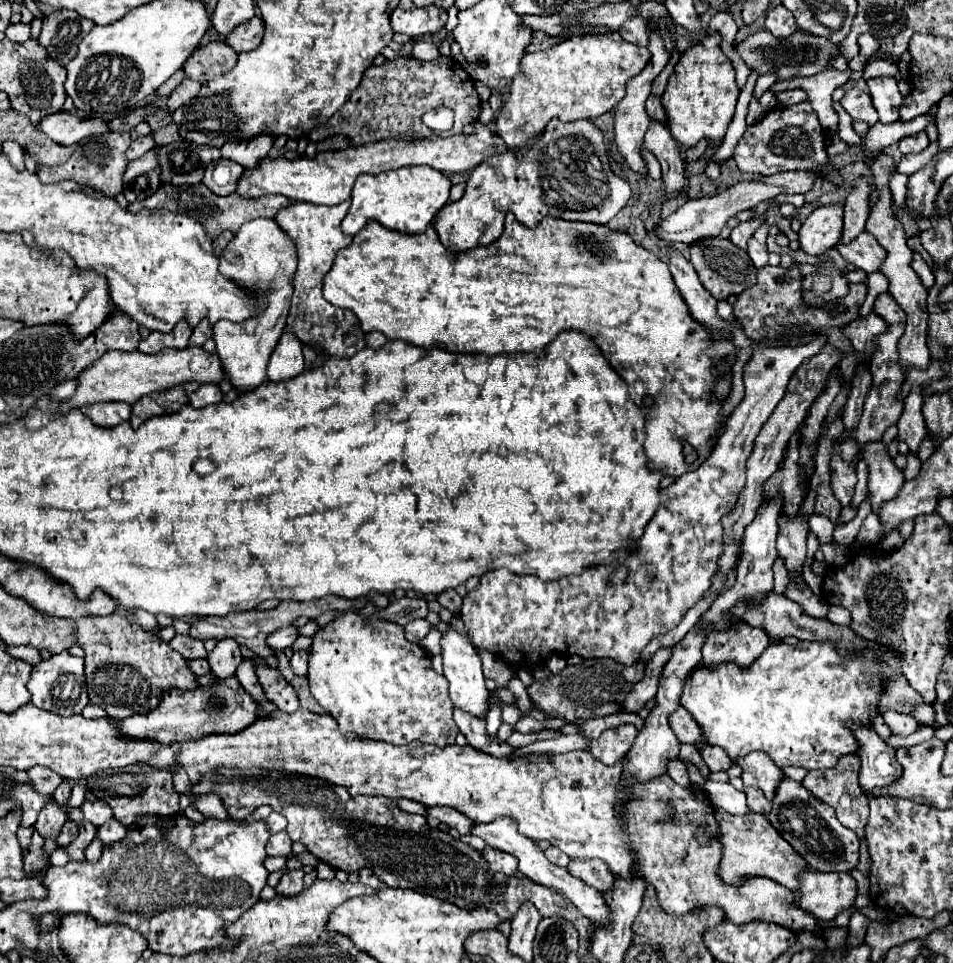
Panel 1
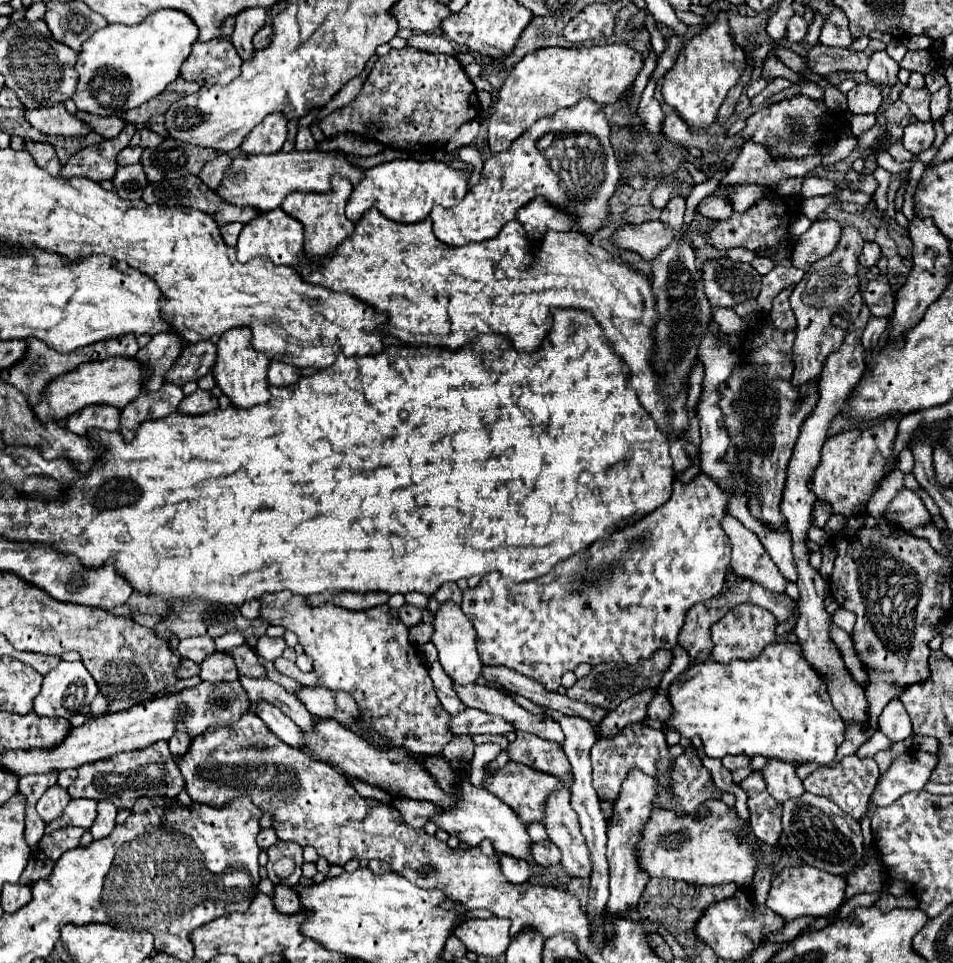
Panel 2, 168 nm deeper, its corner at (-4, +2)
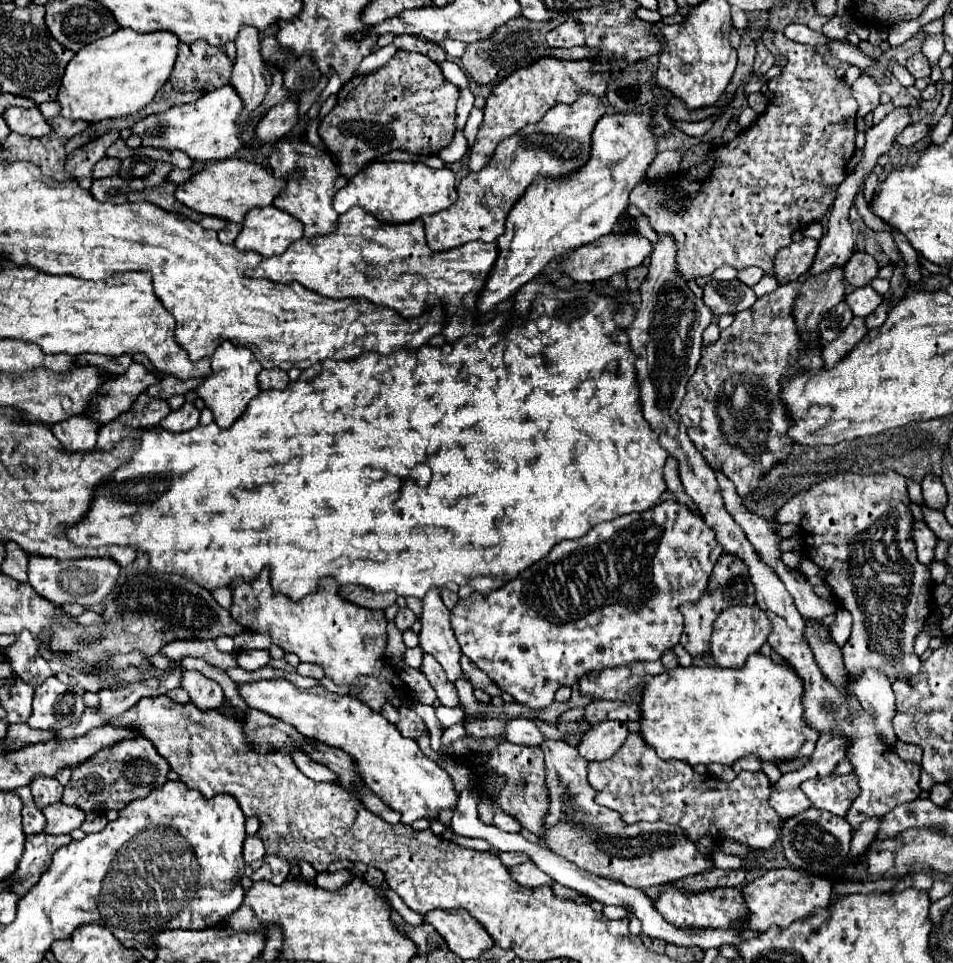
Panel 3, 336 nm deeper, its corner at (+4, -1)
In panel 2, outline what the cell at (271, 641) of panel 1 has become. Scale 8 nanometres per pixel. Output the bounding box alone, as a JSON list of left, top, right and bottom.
[256,635,286,661]

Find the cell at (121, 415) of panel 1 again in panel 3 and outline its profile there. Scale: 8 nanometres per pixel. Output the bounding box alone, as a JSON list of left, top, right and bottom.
[50,416,98,452]

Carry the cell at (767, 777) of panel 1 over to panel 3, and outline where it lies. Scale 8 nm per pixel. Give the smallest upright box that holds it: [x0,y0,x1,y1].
[770,788,812,820]

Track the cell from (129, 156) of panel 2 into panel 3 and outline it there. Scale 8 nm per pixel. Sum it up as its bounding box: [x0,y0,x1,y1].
[92,158,120,180]

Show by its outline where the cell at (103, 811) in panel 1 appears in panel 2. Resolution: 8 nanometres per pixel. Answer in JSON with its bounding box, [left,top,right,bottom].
[50,799,98,831]

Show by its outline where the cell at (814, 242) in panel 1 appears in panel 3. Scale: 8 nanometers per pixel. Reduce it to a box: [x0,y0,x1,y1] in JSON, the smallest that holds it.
[774,238,818,284]

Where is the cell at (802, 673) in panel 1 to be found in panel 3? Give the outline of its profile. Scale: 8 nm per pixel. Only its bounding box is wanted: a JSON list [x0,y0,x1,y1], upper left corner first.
[640,656,818,766]

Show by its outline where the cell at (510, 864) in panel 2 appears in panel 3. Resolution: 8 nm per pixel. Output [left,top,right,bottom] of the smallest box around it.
[510,862,554,888]

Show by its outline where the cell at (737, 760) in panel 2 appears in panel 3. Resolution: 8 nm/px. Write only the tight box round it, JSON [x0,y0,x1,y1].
[732,756,762,772]

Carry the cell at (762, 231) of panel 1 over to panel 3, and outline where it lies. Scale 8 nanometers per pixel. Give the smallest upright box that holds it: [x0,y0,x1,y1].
[736,266,764,288]

